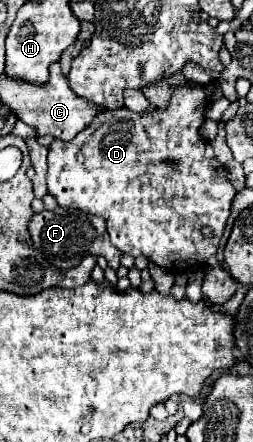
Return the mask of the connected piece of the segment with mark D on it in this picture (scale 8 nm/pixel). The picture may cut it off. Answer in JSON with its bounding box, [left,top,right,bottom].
[49,84,237,272]

